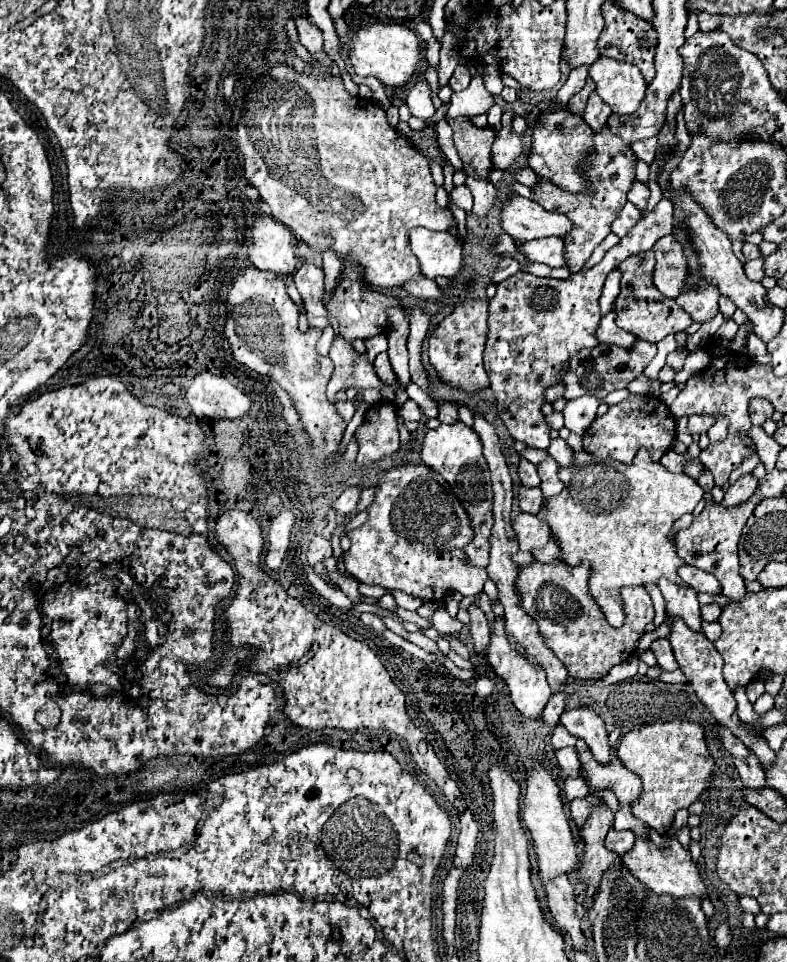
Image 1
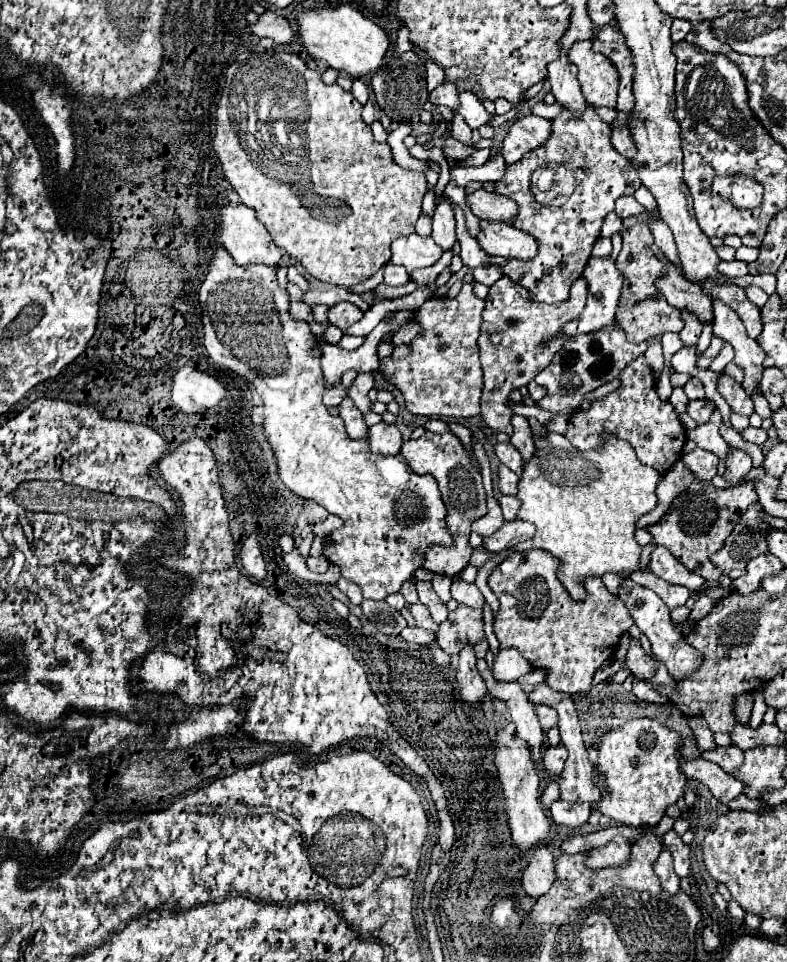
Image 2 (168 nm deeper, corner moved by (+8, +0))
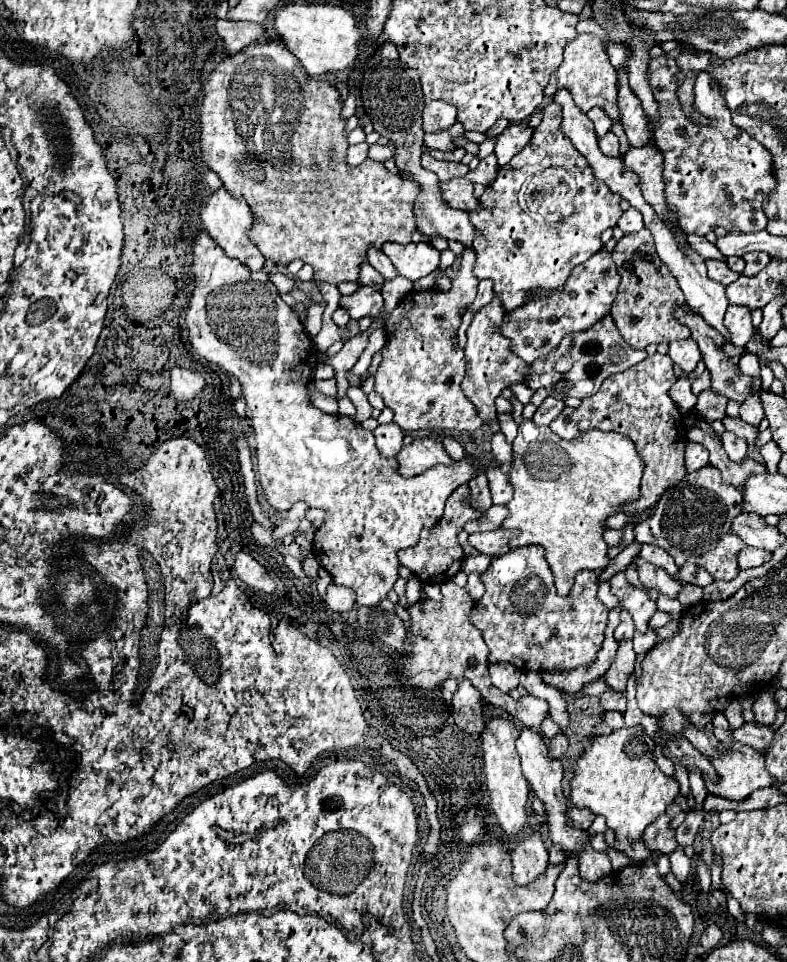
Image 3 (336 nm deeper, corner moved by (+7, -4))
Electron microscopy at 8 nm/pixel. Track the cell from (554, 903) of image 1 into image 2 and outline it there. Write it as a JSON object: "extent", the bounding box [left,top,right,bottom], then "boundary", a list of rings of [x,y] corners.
{"extent":[522,844,554,898],"boundary":[[[542,844],[534,850],[532,858],[528,860],[528,866],[522,872],[522,888],[538,898],[542,896],[546,890],[550,890],[554,882],[554,860],[550,850]]]}

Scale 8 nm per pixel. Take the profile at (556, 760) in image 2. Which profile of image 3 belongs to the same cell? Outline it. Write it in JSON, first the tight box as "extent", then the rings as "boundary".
{"extent":[549,734,567,758],"boundary":[[[557,734],[551,742],[549,742],[549,754],[551,754],[551,758],[561,758],[565,752],[567,752],[567,736],[565,734]]]}

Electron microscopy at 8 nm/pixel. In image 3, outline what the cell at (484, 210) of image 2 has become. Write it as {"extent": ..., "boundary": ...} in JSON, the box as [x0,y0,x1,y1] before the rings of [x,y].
{"extent":[441,178,481,210],"boundary":[[[455,178],[455,180],[447,180],[441,182],[441,190],[443,190],[443,198],[445,202],[449,202],[449,206],[453,208],[461,208],[461,210],[481,210],[481,202],[473,196],[473,184],[465,178]]]}

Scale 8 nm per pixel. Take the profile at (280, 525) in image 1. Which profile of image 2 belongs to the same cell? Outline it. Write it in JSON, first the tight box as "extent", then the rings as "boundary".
{"extent":[238,534,266,580],"boundary":[[[252,534],[244,540],[238,558],[240,558],[240,564],[248,576],[252,576],[256,580],[264,580],[266,578],[266,564],[264,564],[262,552],[260,552],[258,536],[260,534]]]}

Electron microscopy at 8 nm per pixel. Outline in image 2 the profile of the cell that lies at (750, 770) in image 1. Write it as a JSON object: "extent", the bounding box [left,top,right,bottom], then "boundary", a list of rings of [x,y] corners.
{"extent":[702,746,744,774],"boundary":[[[716,746],[716,748],[710,750],[710,752],[702,752],[702,756],[704,756],[706,760],[718,764],[724,772],[732,774],[732,772],[736,770],[736,766],[740,766],[740,762],[742,762],[742,758],[744,758],[744,752],[742,752],[740,748],[736,748],[736,746],[728,746],[728,748]]]}

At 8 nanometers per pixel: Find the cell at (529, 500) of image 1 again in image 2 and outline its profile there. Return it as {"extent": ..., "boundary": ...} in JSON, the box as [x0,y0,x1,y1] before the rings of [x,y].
{"extent":[498,496,520,522],"boundary":[[[500,496],[498,504],[502,508],[502,516],[506,522],[516,518],[516,510],[520,508],[520,502],[516,502],[516,496]]]}

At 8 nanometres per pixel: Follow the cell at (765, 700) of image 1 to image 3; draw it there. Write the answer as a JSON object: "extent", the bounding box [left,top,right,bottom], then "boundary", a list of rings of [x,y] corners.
{"extent":[725,700,745,728],"boundary":[[[733,700],[733,702],[729,704],[729,708],[725,710],[725,716],[727,716],[727,720],[729,720],[729,724],[731,724],[733,728],[741,728],[741,726],[745,724],[741,700]]]}

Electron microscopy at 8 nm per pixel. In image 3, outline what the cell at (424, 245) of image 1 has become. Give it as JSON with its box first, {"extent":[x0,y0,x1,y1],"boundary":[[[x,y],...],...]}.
{"extent":[383,242,441,282],"boundary":[[[387,242],[383,246],[383,252],[391,258],[399,276],[409,278],[411,282],[433,272],[439,266],[439,256],[441,256],[439,250],[435,250],[433,246],[429,246],[425,242],[419,242],[419,244],[411,242],[405,246]]]}

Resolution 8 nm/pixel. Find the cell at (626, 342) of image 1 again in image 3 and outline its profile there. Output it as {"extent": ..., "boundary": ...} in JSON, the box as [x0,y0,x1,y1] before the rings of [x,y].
{"extent":[501,250,621,364],"boundary":[[[599,250],[587,262],[573,270],[561,294],[545,294],[535,290],[529,294],[529,298],[525,298],[525,304],[521,308],[507,312],[501,334],[511,338],[511,350],[521,360],[531,364],[537,358],[547,358],[561,344],[561,338],[565,338],[565,334],[589,330],[589,326],[595,326],[609,312],[619,284],[621,278],[617,274],[617,268],[613,266],[611,254],[607,250]]]}

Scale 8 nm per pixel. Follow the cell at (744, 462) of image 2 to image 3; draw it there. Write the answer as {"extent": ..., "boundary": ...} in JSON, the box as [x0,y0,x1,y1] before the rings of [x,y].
{"extent":[721,432,747,462],"boundary":[[[723,432],[721,434],[721,442],[723,442],[723,448],[727,452],[727,456],[733,460],[733,462],[743,462],[745,456],[747,456],[747,444],[737,438],[733,432]]]}

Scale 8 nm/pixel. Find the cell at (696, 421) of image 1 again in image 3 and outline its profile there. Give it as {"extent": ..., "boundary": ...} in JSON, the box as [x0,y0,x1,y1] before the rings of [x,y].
{"extent":[695,390,727,422],"boundary":[[[705,390],[697,398],[695,414],[707,422],[723,420],[725,418],[725,406],[727,406],[727,398],[721,398],[721,396],[713,394],[711,390]]]}

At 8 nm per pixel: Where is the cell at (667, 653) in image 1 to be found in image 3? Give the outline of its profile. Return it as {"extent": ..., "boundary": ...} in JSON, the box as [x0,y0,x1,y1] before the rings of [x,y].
{"extent":[605,640,637,692],"boundary":[[[623,640],[623,642],[619,644],[615,662],[611,664],[611,668],[607,670],[607,676],[605,676],[605,682],[607,682],[613,690],[625,692],[627,680],[629,680],[629,676],[631,676],[633,670],[635,670],[635,658],[637,658],[637,654],[633,652],[631,640]]]}

